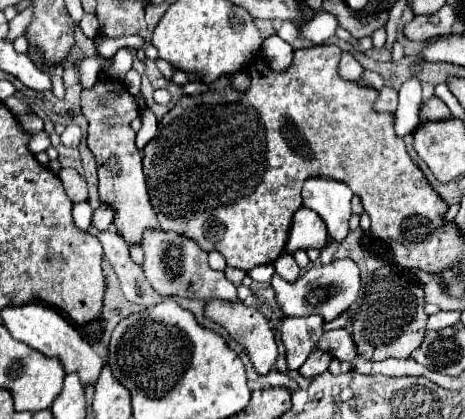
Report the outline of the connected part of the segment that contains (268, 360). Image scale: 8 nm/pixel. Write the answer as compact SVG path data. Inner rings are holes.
M209 300L205 306L205 316L217 324L221 324L233 340L237 340L239 344L245 346L257 374L267 374L273 370L275 362L277 362L277 340L275 340L275 332L273 326L269 324L269 320L261 314L259 308L255 306L245 306L243 302L225 302L225 300Z

